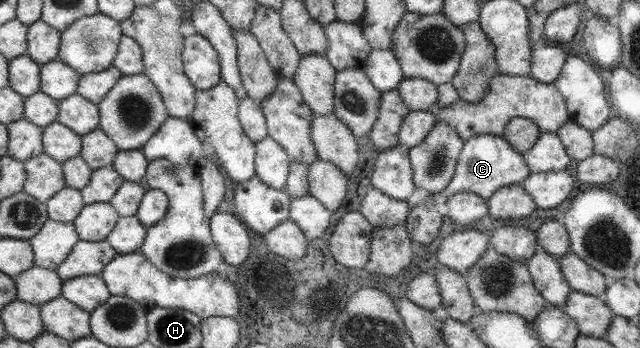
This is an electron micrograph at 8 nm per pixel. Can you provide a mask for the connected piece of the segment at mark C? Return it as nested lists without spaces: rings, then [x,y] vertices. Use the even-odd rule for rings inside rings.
[[[494,134],[471,136],[462,141],[452,180],[436,195],[436,198],[442,201],[456,192],[471,192],[482,199],[487,199],[498,188],[509,184],[520,185],[529,173],[530,170],[521,153],[515,152],[500,136]]]

